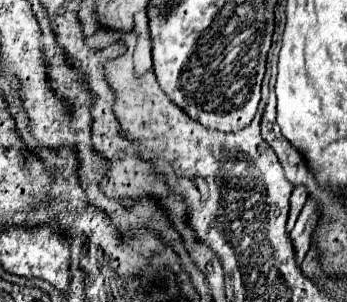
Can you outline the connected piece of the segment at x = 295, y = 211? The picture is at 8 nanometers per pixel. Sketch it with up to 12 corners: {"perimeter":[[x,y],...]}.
{"perimeter":[[296,186],[290,196],[286,230],[292,230],[304,202],[304,186]]}

